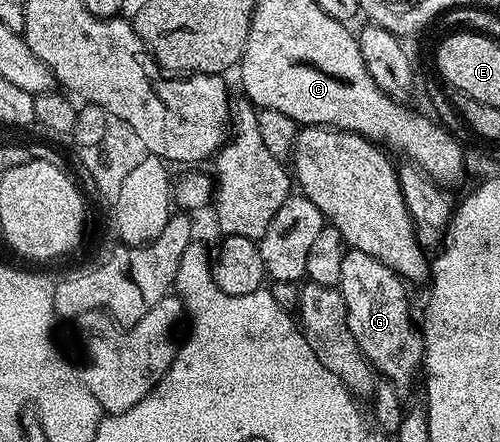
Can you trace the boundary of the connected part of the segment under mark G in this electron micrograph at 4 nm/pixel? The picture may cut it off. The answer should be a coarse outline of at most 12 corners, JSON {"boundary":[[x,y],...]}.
{"boundary":[[347,249],[337,289],[360,352],[385,381],[424,366],[407,283]]}

